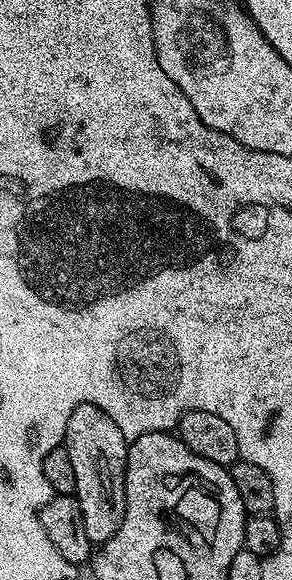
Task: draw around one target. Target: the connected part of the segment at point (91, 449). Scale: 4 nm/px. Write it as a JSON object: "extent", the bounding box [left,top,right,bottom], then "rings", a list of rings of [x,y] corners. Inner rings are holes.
{"extent":[63,403,129,545],"rings":[[[82,403],[69,413],[69,425],[65,425],[63,448],[69,453],[73,473],[77,476],[75,500],[81,505],[81,517],[85,521],[85,533],[93,545],[101,545],[121,529],[125,517],[125,473],[127,472],[127,448],[129,440],[123,436],[115,419],[102,411],[97,403]]]}

